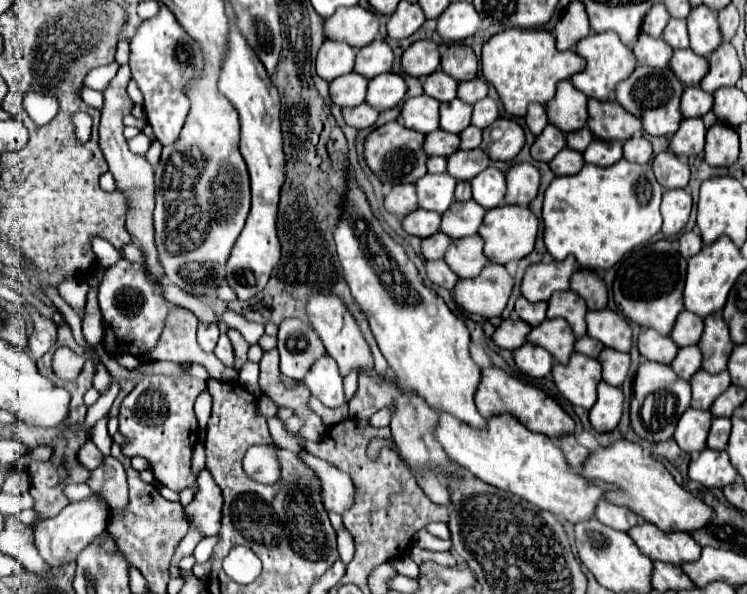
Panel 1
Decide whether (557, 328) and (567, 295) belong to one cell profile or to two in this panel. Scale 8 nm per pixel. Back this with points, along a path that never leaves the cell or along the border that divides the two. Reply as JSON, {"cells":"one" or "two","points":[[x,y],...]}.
{"cells":"two","points":[[547,317],[551,319],[560,317],[566,320],[566,322],[568,322],[568,324],[570,325],[570,328],[572,328],[574,336],[577,339]]}

